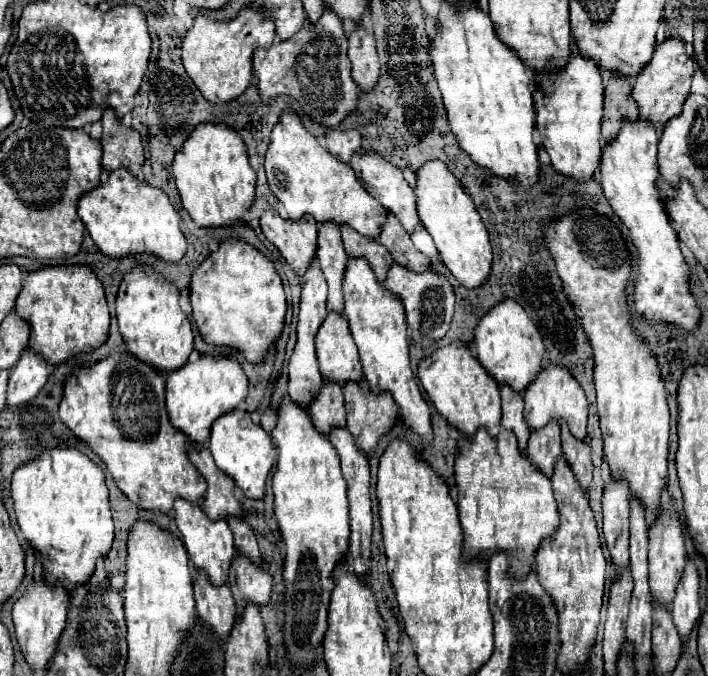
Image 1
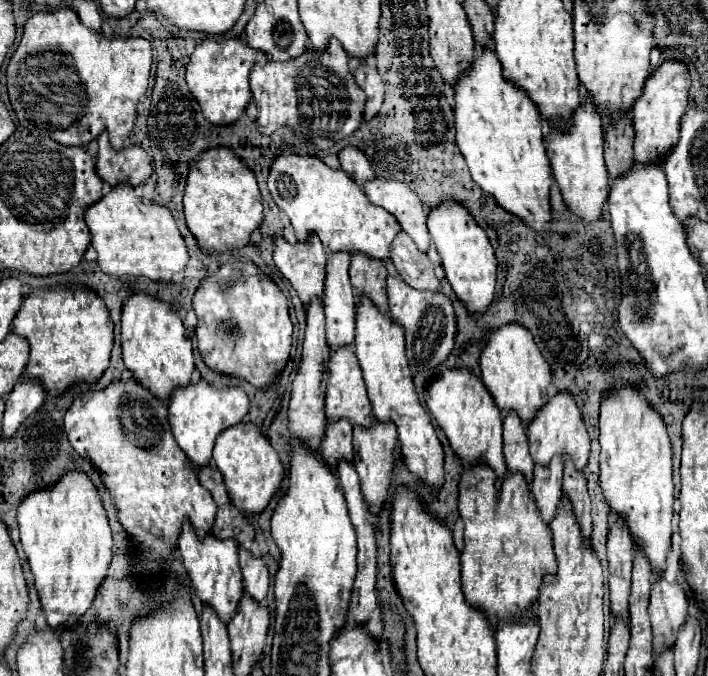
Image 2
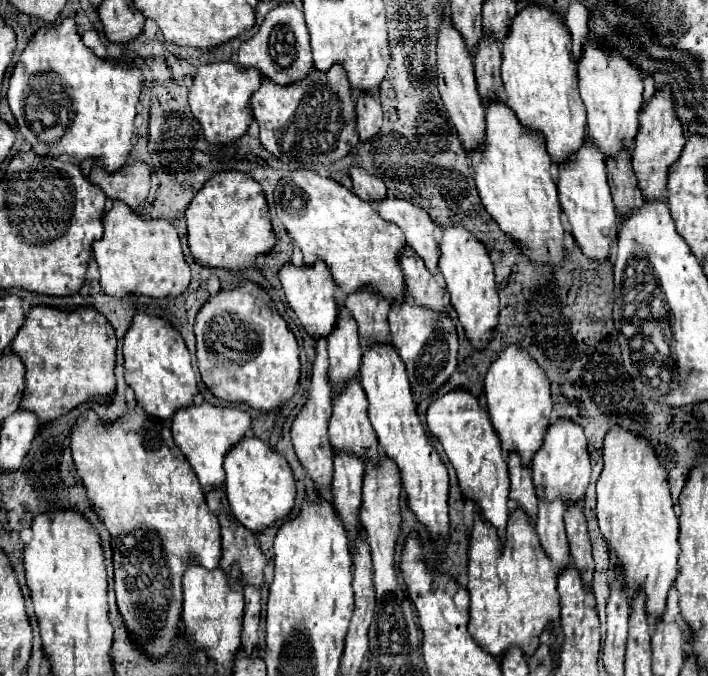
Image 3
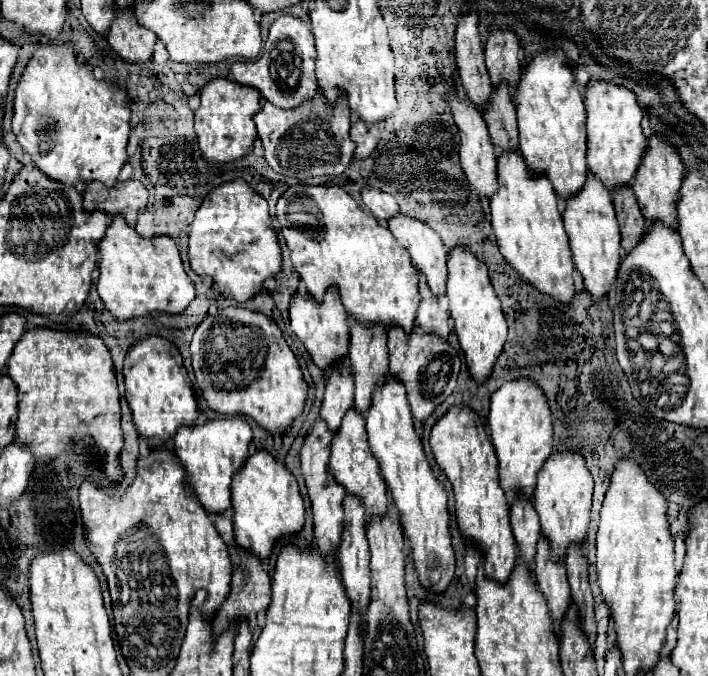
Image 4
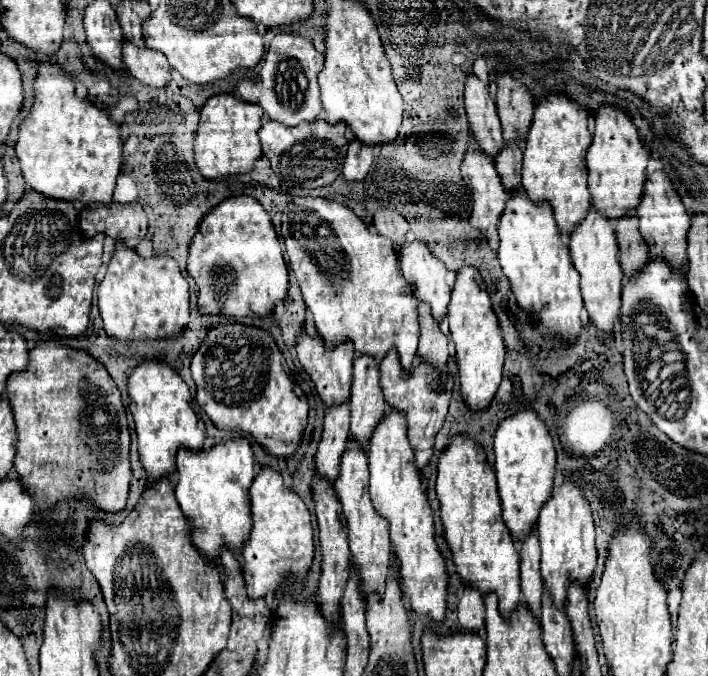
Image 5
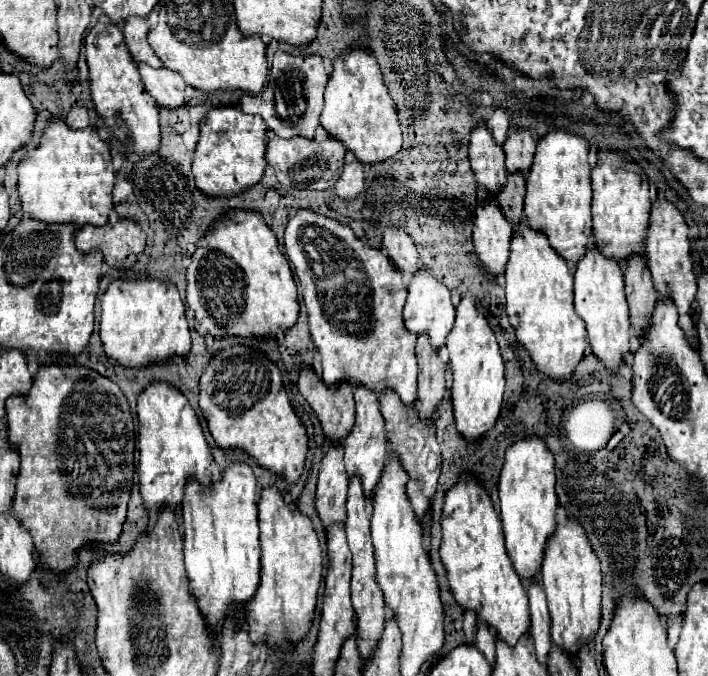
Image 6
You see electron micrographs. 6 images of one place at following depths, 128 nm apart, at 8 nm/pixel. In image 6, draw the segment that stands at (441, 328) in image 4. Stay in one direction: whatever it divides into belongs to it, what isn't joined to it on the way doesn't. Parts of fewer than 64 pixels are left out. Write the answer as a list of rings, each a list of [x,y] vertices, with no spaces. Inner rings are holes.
[[[418,336],[416,358],[418,358],[416,408],[422,418],[432,418],[436,406],[440,404],[446,392],[446,380],[444,380],[444,366],[438,356],[438,350],[432,348],[432,344],[428,344],[428,336]]]

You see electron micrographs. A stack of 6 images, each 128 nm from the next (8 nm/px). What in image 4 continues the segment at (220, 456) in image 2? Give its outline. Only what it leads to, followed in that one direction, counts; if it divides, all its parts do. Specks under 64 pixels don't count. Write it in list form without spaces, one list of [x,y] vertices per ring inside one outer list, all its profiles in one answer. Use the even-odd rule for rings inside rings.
[[[256,450],[248,456],[246,464],[232,476],[232,512],[234,536],[244,548],[250,548],[258,558],[268,558],[274,542],[296,534],[304,526],[304,502],[292,472],[276,462],[268,450]]]

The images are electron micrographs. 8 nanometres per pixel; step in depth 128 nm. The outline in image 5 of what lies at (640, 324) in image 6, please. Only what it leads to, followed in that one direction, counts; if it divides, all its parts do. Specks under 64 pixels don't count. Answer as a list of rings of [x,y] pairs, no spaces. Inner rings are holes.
[[[628,214],[614,220],[614,232],[620,246],[620,266],[626,278],[632,278],[648,260],[648,244],[638,230],[638,218]]]

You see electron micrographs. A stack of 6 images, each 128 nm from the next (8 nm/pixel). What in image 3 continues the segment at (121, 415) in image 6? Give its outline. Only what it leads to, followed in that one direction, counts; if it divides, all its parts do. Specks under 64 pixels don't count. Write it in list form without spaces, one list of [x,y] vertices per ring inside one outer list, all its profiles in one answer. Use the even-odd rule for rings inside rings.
[[[32,306],[26,314],[20,332],[12,342],[12,352],[24,360],[26,366],[26,388],[20,402],[20,408],[34,410],[40,422],[56,420],[58,416],[70,412],[74,406],[86,400],[108,400],[114,392],[114,362],[116,362],[116,334],[104,314],[94,306],[78,306],[74,310],[60,310],[54,306]]]

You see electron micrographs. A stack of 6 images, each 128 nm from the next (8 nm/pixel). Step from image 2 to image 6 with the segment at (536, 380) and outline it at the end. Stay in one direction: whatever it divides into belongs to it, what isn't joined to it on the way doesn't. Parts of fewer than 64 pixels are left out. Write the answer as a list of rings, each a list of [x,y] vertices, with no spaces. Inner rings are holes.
[[[526,436],[506,448],[504,464],[500,470],[500,518],[506,536],[506,550],[522,578],[540,574],[546,538],[554,532],[556,524],[556,472],[554,456],[540,436]]]

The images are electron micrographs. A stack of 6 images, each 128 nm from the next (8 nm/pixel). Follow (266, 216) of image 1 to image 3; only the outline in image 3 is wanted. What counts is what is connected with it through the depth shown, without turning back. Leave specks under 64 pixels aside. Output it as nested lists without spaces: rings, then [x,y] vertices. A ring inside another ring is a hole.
[[[286,262],[286,264],[282,264],[278,278],[280,278],[280,284],[286,292],[288,304],[294,308],[294,312],[296,312],[300,324],[306,328],[306,332],[312,338],[328,336],[332,332],[336,316],[338,316],[336,284],[334,284],[328,268],[324,268],[324,264],[312,264],[312,268],[302,264],[300,268],[296,268],[292,262]]]

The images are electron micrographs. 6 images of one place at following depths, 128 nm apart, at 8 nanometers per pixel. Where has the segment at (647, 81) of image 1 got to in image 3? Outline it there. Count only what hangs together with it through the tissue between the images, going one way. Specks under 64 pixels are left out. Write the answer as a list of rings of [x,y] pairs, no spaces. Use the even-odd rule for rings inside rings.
[[[658,88],[650,102],[642,106],[640,112],[640,124],[638,124],[638,134],[634,138],[634,152],[632,152],[632,168],[638,178],[638,186],[650,200],[654,198],[666,198],[666,180],[668,180],[668,168],[678,160],[682,148],[686,144],[682,124],[676,116],[676,106],[674,106],[674,94],[664,92]]]

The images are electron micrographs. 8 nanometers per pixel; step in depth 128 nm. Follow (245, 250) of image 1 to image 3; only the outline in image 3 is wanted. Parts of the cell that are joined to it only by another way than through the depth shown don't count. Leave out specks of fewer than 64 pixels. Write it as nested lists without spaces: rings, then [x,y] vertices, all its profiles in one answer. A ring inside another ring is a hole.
[[[254,282],[222,288],[198,310],[194,334],[198,370],[214,396],[226,402],[248,402],[256,410],[274,410],[296,392],[298,344],[266,288]]]

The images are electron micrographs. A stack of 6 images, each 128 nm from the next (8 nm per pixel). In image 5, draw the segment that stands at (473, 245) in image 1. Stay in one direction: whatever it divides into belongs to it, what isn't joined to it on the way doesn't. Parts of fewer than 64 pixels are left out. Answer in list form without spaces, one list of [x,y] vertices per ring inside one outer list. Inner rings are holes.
[[[464,266],[458,270],[452,300],[448,306],[448,322],[450,332],[456,344],[456,358],[460,368],[460,388],[464,394],[464,402],[470,408],[484,410],[494,398],[500,380],[502,380],[502,364],[504,364],[504,338],[498,316],[492,308],[492,300],[486,292],[486,284],[480,272],[472,266]]]

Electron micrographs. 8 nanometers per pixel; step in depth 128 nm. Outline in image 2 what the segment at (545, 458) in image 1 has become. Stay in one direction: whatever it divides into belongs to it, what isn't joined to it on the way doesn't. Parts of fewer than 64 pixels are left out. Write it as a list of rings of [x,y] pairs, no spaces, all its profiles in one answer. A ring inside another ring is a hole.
[[[552,460],[548,468],[534,464],[534,478],[530,486],[544,522],[550,522],[562,494],[562,460]]]

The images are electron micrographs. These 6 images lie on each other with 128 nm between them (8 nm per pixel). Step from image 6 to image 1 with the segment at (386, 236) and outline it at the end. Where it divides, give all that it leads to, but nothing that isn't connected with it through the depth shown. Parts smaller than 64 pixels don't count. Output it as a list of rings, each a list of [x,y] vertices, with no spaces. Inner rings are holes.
[[[328,130],[324,146],[330,154],[348,164],[350,156],[362,150],[362,136],[356,130]]]

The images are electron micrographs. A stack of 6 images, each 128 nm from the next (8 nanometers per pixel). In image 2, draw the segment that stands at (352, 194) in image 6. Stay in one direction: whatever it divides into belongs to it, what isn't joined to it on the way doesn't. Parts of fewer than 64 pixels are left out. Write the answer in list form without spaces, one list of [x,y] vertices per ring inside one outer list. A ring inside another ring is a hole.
[[[374,56],[364,58],[360,64],[354,64],[352,76],[356,84],[366,94],[366,108],[364,108],[364,120],[370,120],[382,106],[384,100],[384,84],[380,80],[380,74],[374,64]]]

